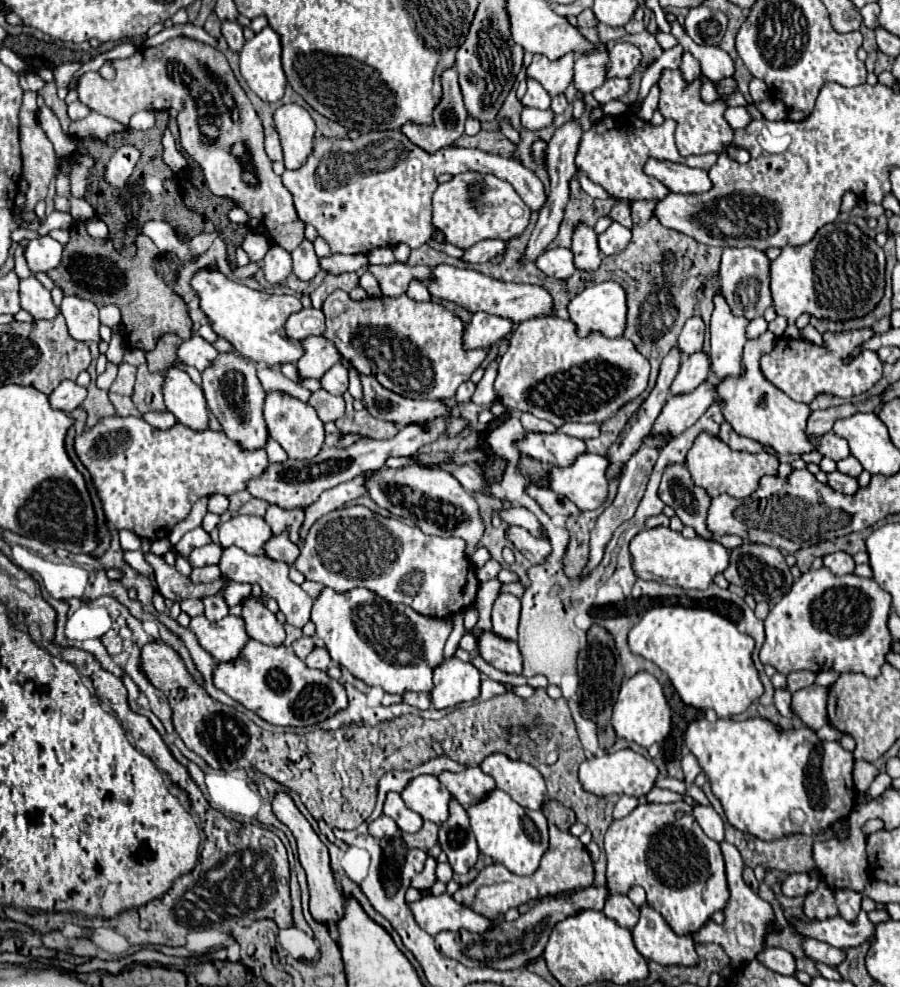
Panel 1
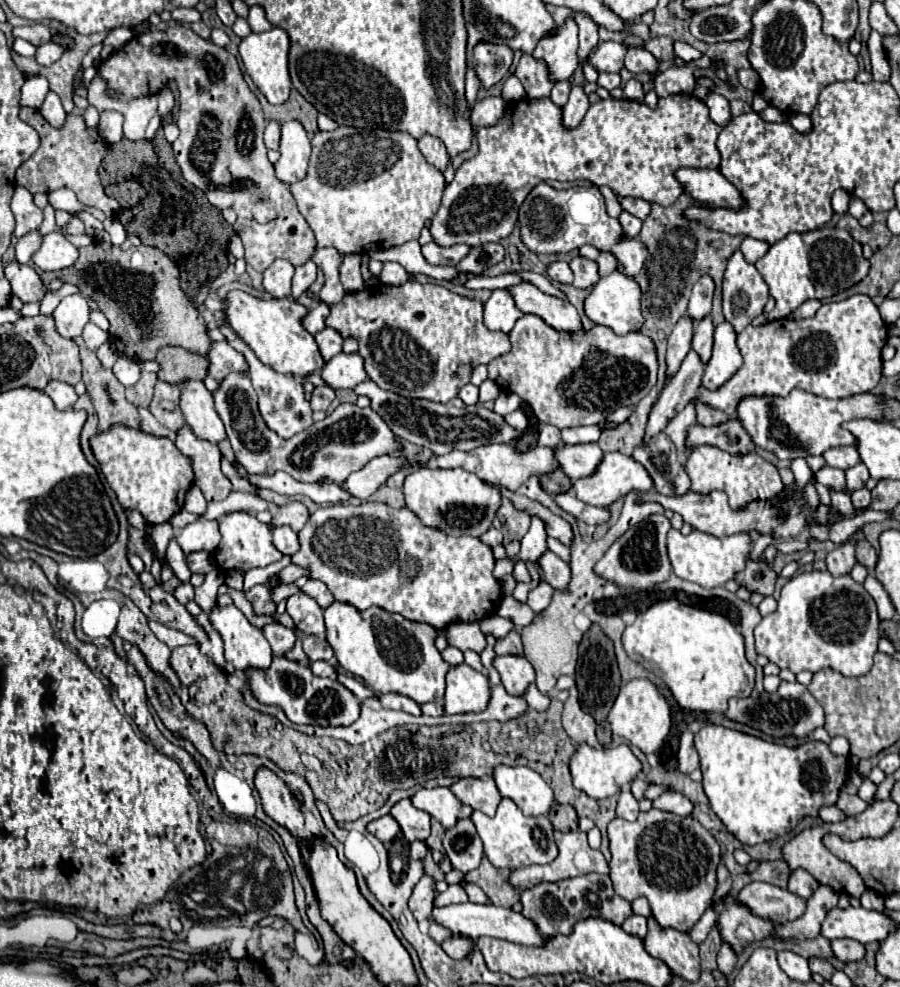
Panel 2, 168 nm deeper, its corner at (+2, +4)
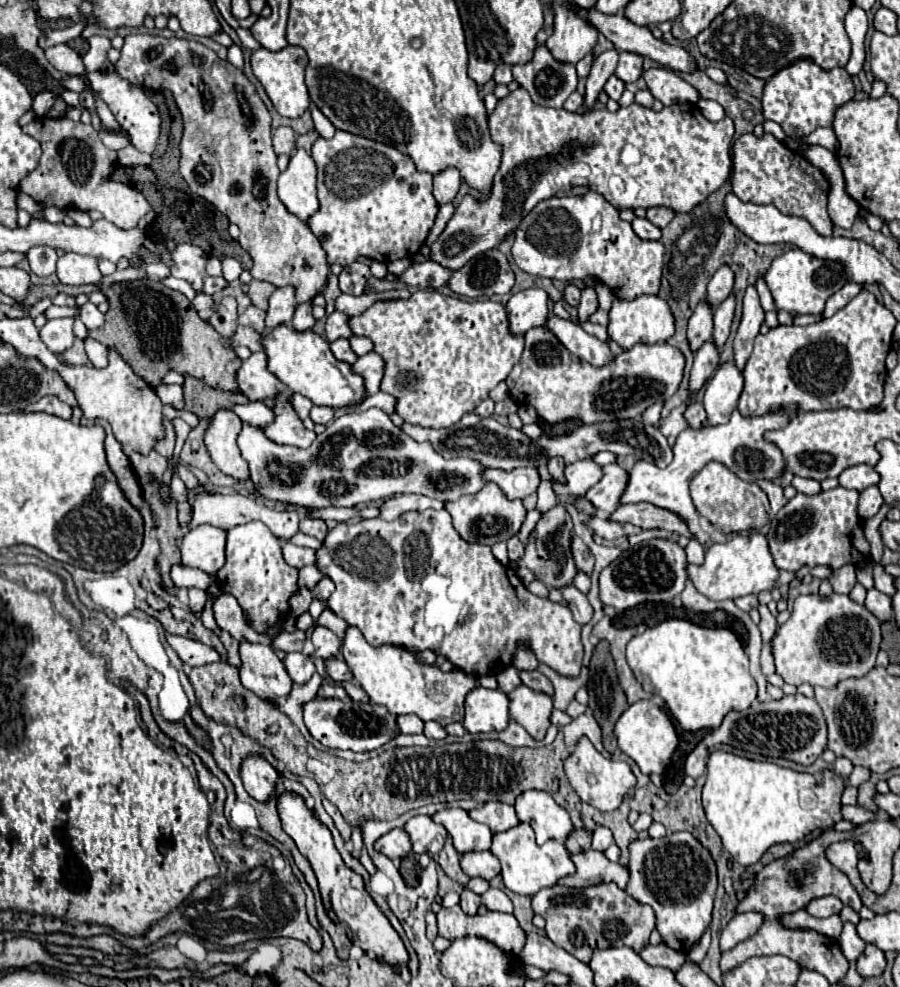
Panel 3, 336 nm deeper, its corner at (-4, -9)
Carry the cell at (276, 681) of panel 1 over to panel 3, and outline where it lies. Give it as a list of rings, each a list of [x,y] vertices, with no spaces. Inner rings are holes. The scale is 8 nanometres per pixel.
[[[316,695],[312,701],[302,705],[302,717],[310,735],[330,749],[372,751],[382,747],[386,741],[390,741],[396,735],[394,715],[390,715],[380,705],[356,703],[350,697],[346,697],[346,701],[338,701],[338,699],[326,699],[322,695]]]

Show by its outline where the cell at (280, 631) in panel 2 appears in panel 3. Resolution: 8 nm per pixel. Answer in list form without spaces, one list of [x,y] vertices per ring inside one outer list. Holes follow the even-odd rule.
[[[286,653],[284,655],[284,667],[288,671],[288,675],[296,681],[296,683],[304,683],[312,677],[312,673],[316,671],[314,663],[310,661],[310,657],[306,657],[304,653]]]

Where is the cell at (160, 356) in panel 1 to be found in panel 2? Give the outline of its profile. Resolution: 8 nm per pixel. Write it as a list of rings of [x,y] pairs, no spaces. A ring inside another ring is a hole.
[[[162,348],[158,352],[156,362],[162,366],[158,372],[158,380],[168,384],[184,384],[186,380],[204,380],[208,376],[208,362],[200,356],[192,356],[192,352],[184,352],[184,348]]]

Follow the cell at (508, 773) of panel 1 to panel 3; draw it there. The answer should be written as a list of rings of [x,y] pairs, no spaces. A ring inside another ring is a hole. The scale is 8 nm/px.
[[[528,789],[526,793],[520,793],[514,809],[518,819],[534,829],[538,845],[548,839],[566,839],[574,829],[568,811],[562,809],[546,791]]]

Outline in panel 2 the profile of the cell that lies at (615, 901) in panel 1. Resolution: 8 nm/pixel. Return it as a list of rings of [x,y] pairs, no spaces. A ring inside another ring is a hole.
[[[630,916],[624,924],[622,924],[622,928],[628,932],[628,934],[632,934],[632,936],[638,936],[638,938],[646,938],[646,934],[648,934],[648,926],[646,926],[646,918],[642,918],[642,916]]]

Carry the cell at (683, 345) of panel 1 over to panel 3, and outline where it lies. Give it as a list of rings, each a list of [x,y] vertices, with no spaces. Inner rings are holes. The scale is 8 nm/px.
[[[722,265],[712,281],[708,283],[708,291],[706,291],[706,303],[710,307],[718,307],[730,293],[732,293],[732,287],[734,287],[734,275],[730,271],[728,265]]]

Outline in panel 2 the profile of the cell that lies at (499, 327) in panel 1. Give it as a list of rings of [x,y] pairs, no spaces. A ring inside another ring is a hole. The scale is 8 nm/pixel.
[[[508,288],[494,290],[492,296],[484,304],[484,324],[490,330],[502,330],[508,334],[514,328],[516,320],[522,316],[524,312],[516,308],[514,298],[508,292]]]

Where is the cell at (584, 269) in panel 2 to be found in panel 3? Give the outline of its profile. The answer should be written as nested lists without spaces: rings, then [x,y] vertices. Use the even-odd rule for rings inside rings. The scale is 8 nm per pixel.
[[[584,287],[582,299],[580,299],[580,305],[578,305],[578,319],[586,321],[596,309],[598,309],[598,299],[596,299],[594,287]]]

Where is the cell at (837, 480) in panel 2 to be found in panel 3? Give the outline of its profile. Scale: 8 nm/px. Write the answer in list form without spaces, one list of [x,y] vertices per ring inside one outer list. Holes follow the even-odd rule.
[[[836,487],[822,491],[814,497],[796,495],[790,499],[778,515],[770,521],[770,531],[766,535],[774,565],[796,573],[800,567],[808,565],[830,565],[838,569],[846,563],[864,563],[870,557],[870,545],[862,533],[862,519],[856,513],[858,491]]]

